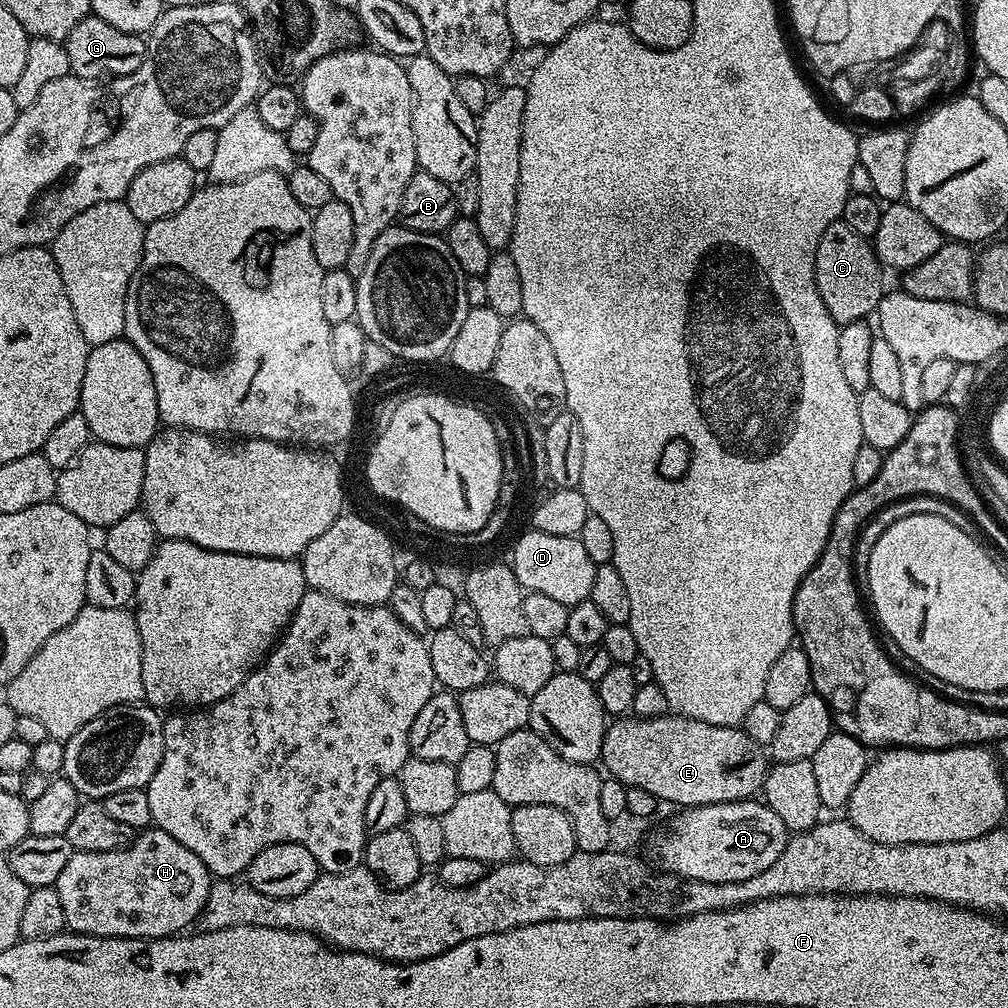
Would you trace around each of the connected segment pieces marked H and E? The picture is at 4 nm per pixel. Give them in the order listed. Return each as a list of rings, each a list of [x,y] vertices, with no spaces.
[[[152,826],[147,830],[141,831],[139,835],[133,839],[132,843],[125,844],[114,850],[106,850],[105,852],[73,852],[70,862],[66,862],[62,874],[58,874],[55,887],[58,890],[58,899],[62,902],[62,910],[66,913],[66,925],[71,931],[79,932],[82,936],[117,936],[118,938],[130,938],[131,940],[161,940],[164,936],[174,936],[185,931],[187,924],[196,924],[198,917],[204,910],[204,903],[208,897],[208,891],[212,885],[213,877],[210,875],[208,868],[202,862],[202,858],[198,858],[198,854],[194,854],[194,850],[186,850],[186,846],[182,846],[182,842],[178,842],[178,838],[174,838],[170,834],[166,834],[158,827]]]
[[[675,714],[658,718],[629,715],[613,719],[604,730],[600,760],[608,767],[607,775],[611,779],[621,780],[630,788],[650,790],[657,801],[664,803],[665,800],[668,804],[680,804],[684,808],[753,799],[763,789],[770,767],[765,745],[754,742],[754,738],[745,734],[743,727],[714,726],[710,722],[698,722]]]

